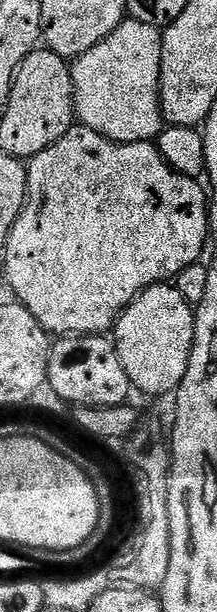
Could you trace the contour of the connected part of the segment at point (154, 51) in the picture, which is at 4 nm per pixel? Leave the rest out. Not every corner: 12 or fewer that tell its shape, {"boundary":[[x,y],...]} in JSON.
{"boundary":[[124,19],[73,58],[77,120],[154,141],[163,30]]}

